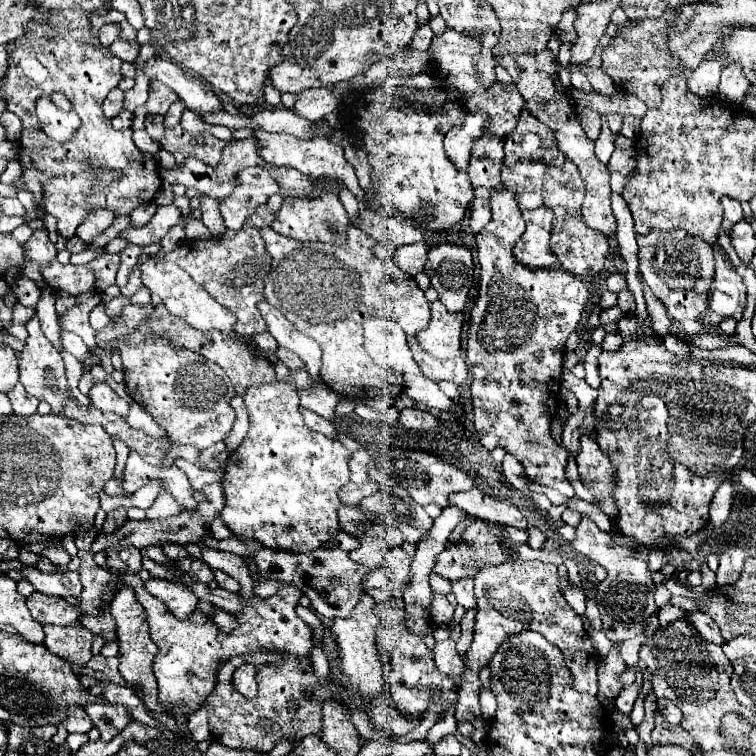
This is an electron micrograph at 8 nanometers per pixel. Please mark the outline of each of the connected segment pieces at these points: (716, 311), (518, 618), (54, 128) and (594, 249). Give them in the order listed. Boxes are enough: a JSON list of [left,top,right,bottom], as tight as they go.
[[700,258,746,328],[456,560,600,722],[36,98,80,140],[502,110,610,276]]

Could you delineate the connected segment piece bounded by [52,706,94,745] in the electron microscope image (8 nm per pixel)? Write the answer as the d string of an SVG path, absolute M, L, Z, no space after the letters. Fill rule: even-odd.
M68 706L66 718L64 718L64 722L57 725L57 731L52 737L52 741L56 745L62 745L72 732L90 732L92 726L94 724L82 706Z

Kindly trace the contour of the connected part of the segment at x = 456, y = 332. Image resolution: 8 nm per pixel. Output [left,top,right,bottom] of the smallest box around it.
[416,302,462,358]

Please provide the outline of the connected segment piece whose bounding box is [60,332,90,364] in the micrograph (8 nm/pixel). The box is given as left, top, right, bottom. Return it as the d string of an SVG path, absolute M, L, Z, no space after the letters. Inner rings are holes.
M62 332L60 338L62 338L62 346L64 346L80 364L83 364L90 353L84 341L79 336L70 334L70 332ZM66 340L68 340L68 342L66 342Z

